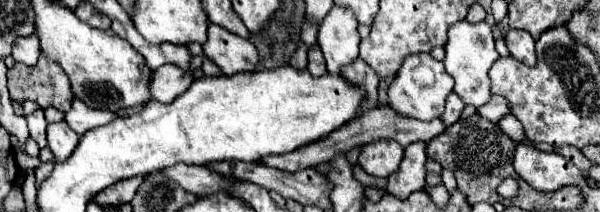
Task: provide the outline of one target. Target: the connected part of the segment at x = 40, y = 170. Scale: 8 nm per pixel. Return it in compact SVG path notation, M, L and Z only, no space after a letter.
M47 161L47 163L41 163L37 169L35 169L35 185L37 185L37 189L39 189L39 185L51 175L51 169L55 167L55 161Z

